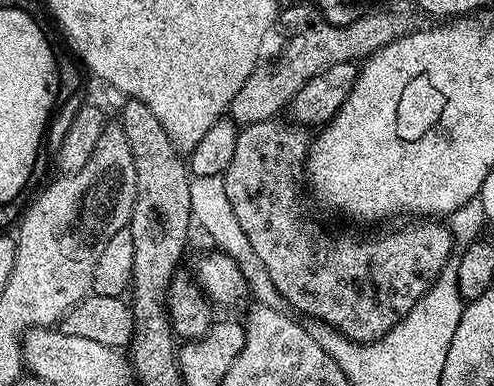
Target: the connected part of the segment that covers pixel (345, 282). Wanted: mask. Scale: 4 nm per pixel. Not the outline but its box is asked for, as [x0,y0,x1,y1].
[222,117,453,343]

